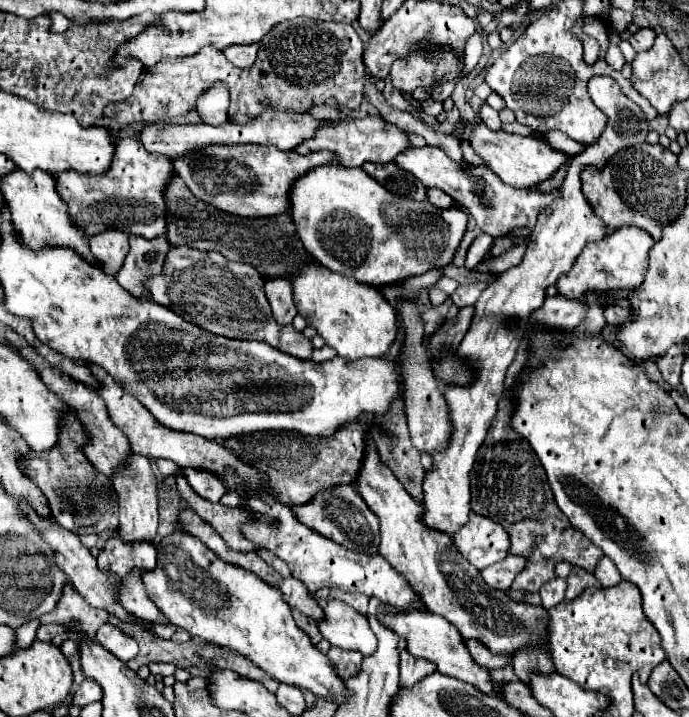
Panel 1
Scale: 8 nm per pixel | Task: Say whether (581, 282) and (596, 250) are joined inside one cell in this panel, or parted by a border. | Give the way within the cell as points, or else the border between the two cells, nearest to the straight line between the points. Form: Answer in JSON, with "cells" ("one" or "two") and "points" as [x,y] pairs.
{"cells":"one","points":[[588,257]]}

